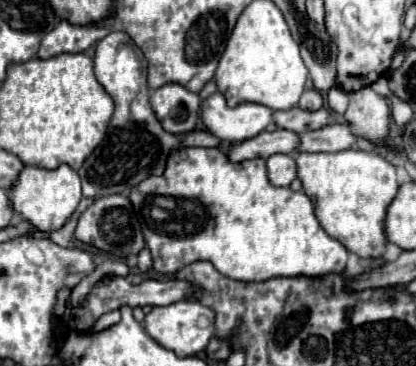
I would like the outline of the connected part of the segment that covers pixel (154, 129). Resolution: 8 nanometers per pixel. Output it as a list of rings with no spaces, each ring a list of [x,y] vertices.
[[[113,31],[97,43],[95,51],[95,77],[115,101],[115,113],[107,129],[105,141],[87,157],[79,169],[83,183],[83,197],[97,199],[113,193],[129,195],[139,181],[163,173],[167,157],[181,145],[179,137],[167,133],[151,109],[147,87],[147,59],[141,49],[123,31]]]

